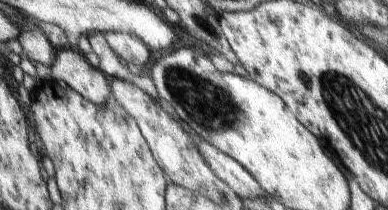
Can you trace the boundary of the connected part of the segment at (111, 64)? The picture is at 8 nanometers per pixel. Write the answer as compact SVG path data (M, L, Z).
M89 34L87 40L89 40L89 48L91 48L91 52L99 58L99 72L101 72L103 76L107 76L109 80L111 80L111 78L115 78L115 80L123 80L123 82L127 82L127 84L137 86L137 88L143 90L145 94L155 96L153 82L151 82L147 76L139 78L139 76L129 74L129 68L127 68L127 66L121 66L119 58L115 58L115 54L109 50L107 42L103 40L103 34Z

